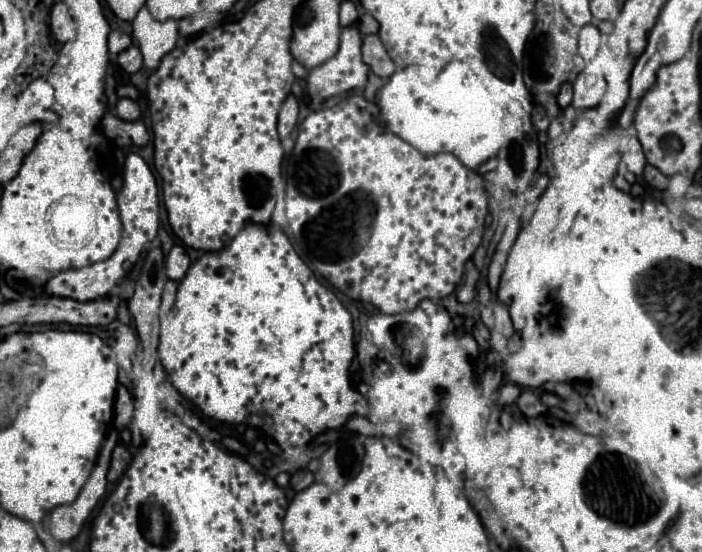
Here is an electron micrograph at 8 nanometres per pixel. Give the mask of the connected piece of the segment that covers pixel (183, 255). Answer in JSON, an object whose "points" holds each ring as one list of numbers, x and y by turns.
{"points":[[175,245,169,255,167,255,167,265,165,265,165,271,167,271,167,277,173,279,173,281,181,281,183,275,187,273,191,261,189,261,189,255,185,251,183,245]]}

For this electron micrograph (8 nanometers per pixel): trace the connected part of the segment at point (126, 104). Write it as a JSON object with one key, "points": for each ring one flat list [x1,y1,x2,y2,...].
{"points":[[119,99,119,103,117,103,117,115,121,119,125,119,125,121,135,121,135,119,139,119,139,107,131,99]]}

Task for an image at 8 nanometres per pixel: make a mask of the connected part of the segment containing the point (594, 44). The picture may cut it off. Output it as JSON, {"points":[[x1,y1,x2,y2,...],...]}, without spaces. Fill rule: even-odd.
{"points":[[595,23,585,25,579,31,579,55,583,59,593,59,601,47,601,33]]}

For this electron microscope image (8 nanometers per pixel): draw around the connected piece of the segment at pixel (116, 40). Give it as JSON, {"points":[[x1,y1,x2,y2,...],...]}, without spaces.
{"points":[[111,31,111,35,109,35,109,53,117,55,117,53,125,51,131,45,133,45,131,35,127,35,123,31]]}

